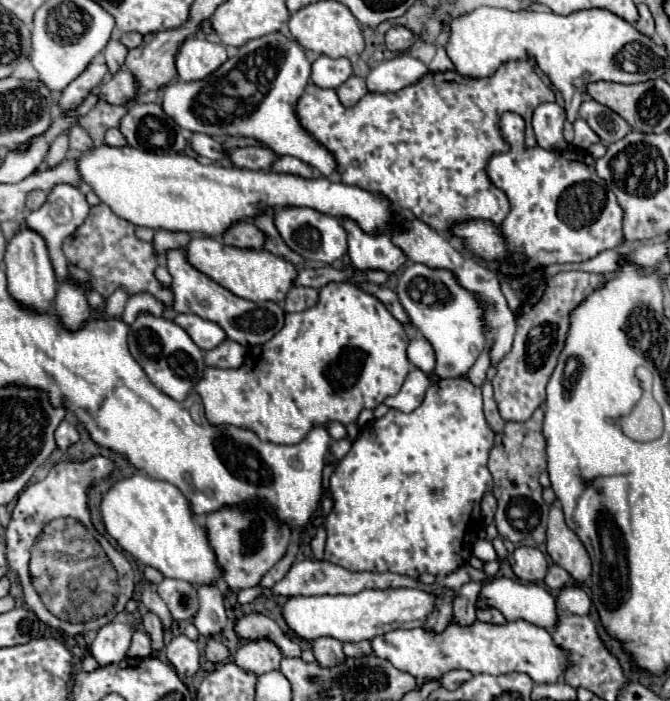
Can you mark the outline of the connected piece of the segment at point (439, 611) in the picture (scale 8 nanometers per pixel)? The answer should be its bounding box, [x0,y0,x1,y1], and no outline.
[424,590,454,632]

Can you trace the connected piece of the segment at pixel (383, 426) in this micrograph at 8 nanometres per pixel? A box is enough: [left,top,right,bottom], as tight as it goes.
[324,378,494,578]

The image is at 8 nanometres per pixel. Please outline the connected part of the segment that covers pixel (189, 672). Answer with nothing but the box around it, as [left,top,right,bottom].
[166,634,200,678]

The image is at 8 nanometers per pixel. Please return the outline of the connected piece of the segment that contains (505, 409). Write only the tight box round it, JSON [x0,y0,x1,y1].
[492,272,604,422]

